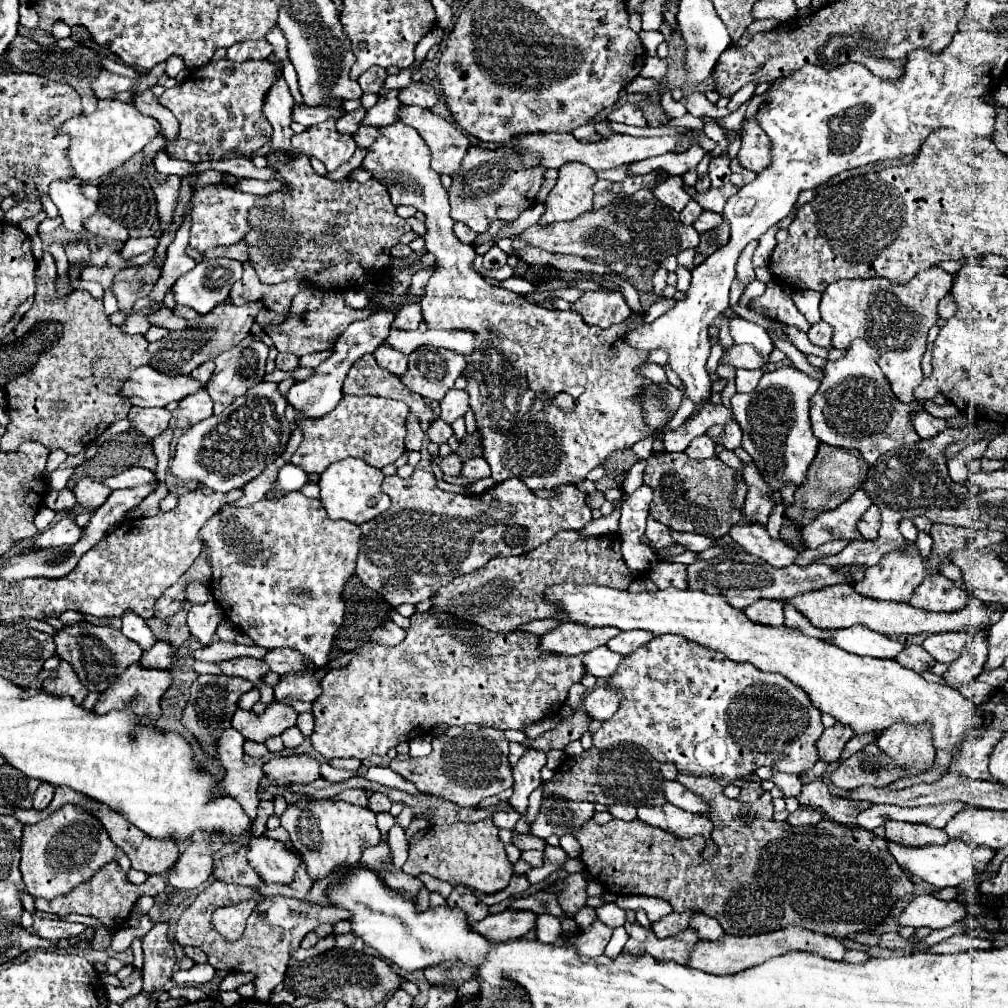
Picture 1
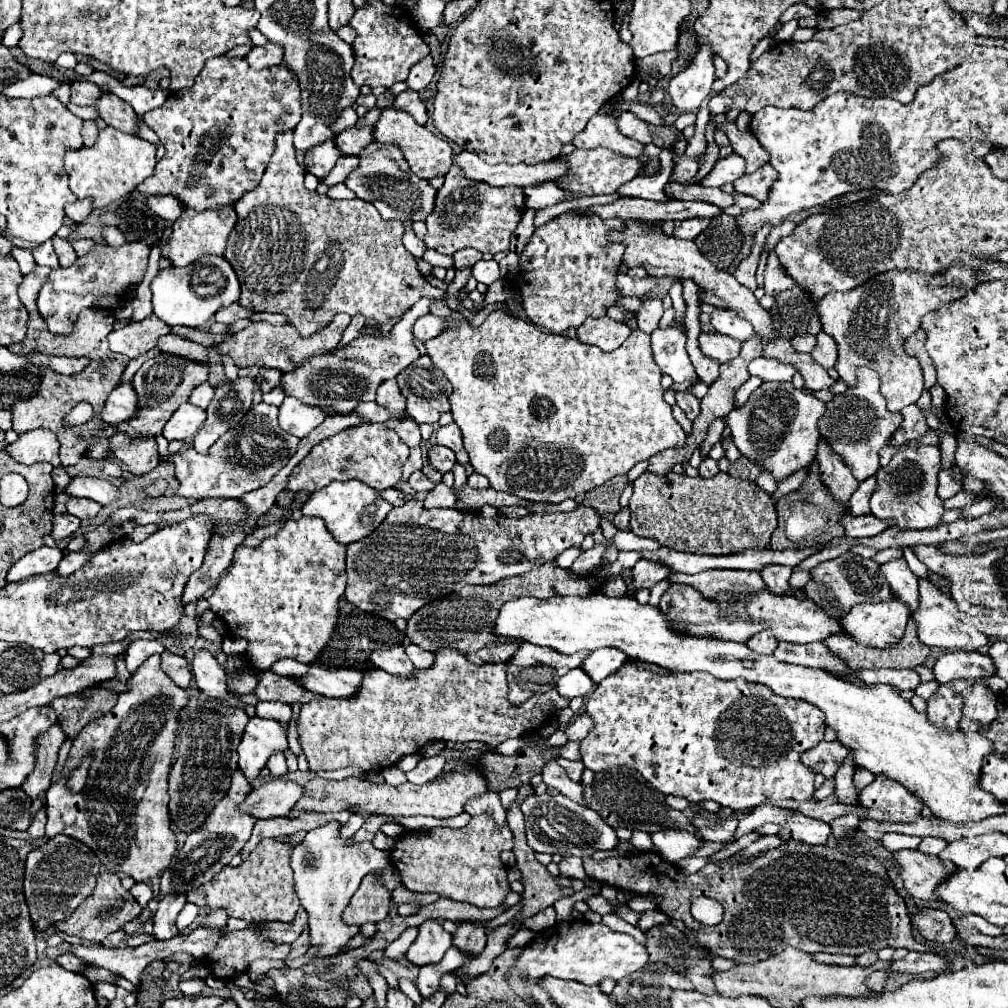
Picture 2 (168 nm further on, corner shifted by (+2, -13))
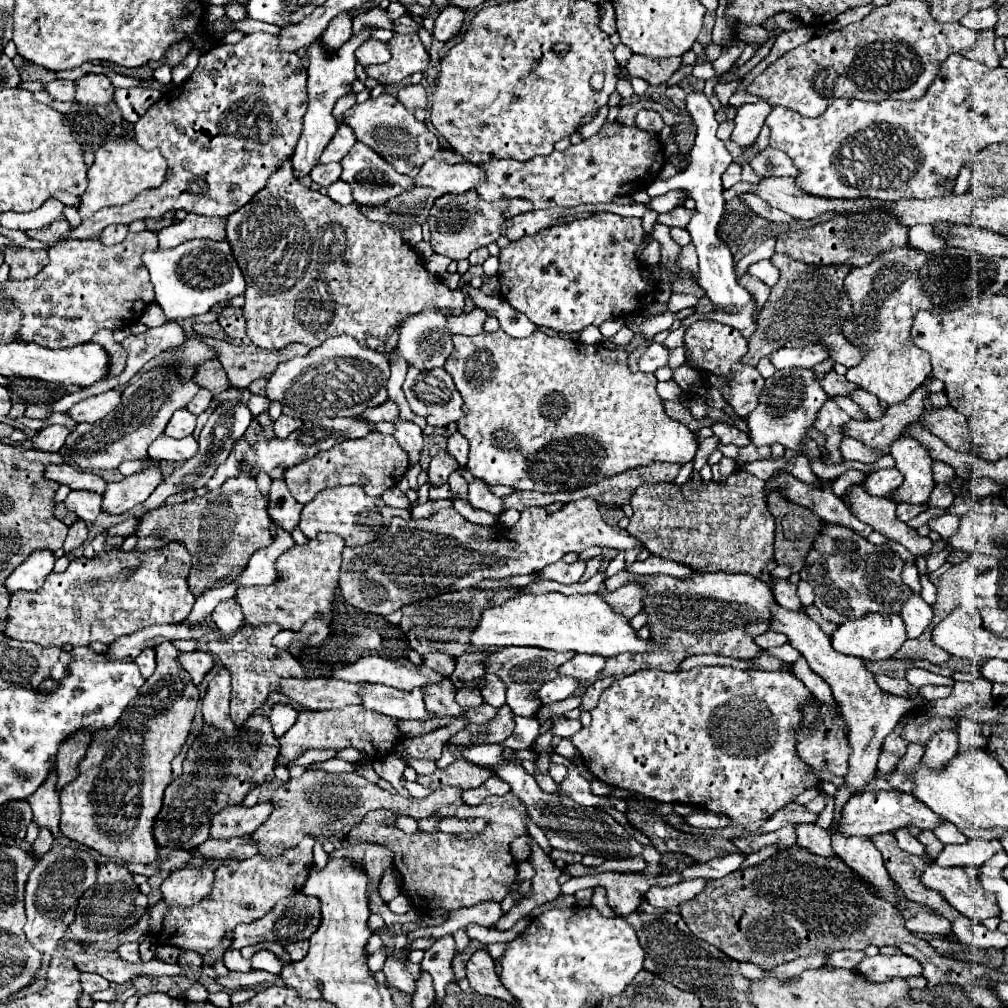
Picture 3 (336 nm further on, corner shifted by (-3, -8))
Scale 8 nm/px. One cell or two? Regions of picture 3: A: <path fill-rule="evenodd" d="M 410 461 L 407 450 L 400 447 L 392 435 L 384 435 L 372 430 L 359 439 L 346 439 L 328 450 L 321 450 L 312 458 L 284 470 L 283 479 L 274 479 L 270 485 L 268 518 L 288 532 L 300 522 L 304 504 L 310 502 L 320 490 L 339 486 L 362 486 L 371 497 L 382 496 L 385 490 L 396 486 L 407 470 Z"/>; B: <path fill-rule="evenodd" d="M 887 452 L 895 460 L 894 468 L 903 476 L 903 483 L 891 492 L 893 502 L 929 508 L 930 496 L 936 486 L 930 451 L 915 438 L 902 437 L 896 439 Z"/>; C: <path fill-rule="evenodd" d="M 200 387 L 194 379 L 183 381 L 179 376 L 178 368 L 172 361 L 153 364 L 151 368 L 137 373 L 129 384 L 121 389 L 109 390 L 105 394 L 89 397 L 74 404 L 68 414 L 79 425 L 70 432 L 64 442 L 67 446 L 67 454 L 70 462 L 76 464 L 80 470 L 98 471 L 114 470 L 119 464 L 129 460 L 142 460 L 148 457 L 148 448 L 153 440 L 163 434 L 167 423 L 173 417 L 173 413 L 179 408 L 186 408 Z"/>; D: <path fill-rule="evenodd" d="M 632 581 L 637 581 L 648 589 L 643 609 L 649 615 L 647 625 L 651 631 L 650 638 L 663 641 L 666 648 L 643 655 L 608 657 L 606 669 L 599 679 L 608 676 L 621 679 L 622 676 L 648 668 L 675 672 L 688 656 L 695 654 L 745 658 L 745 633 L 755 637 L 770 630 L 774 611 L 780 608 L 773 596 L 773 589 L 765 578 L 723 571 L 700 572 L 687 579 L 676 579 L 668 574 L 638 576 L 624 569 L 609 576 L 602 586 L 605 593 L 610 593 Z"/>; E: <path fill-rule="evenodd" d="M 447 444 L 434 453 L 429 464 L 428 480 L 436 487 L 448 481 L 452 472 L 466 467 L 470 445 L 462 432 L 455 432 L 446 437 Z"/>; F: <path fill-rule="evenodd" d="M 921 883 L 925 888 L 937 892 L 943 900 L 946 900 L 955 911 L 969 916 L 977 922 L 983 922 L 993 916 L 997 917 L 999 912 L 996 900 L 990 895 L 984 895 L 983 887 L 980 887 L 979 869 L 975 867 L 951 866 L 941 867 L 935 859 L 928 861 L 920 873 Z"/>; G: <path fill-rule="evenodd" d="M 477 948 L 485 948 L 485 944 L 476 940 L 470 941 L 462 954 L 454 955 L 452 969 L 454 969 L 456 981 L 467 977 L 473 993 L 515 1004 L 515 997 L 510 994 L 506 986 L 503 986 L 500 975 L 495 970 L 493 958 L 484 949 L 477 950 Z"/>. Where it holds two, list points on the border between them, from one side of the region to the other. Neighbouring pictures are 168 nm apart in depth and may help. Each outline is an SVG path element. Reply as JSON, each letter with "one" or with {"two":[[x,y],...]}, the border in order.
{"A":{"two":[[283,478],[288,491],[302,505]]},"B":"one","C":{"two":[[121,388],[121,402],[112,411],[95,421],[82,421],[78,423]]},"D":"one","E":{"two":[[443,447],[451,456],[460,466]]},"F":"one","G":{"two":[[476,950],[464,963],[466,976]]}}

